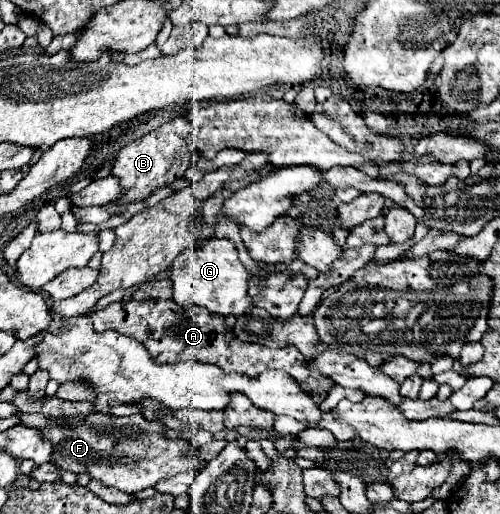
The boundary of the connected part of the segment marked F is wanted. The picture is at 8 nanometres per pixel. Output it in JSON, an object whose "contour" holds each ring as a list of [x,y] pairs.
{"contour":[[[110,413],[56,417],[40,429],[42,439],[50,439],[54,459],[62,469],[76,475],[86,473],[90,479],[98,479],[102,485],[130,495],[146,487],[154,487],[158,481],[170,479],[188,469],[200,471],[204,467],[204,461],[196,455],[196,443],[184,437],[172,439],[164,433],[166,425],[162,421],[148,421],[144,415],[114,417]]]}

